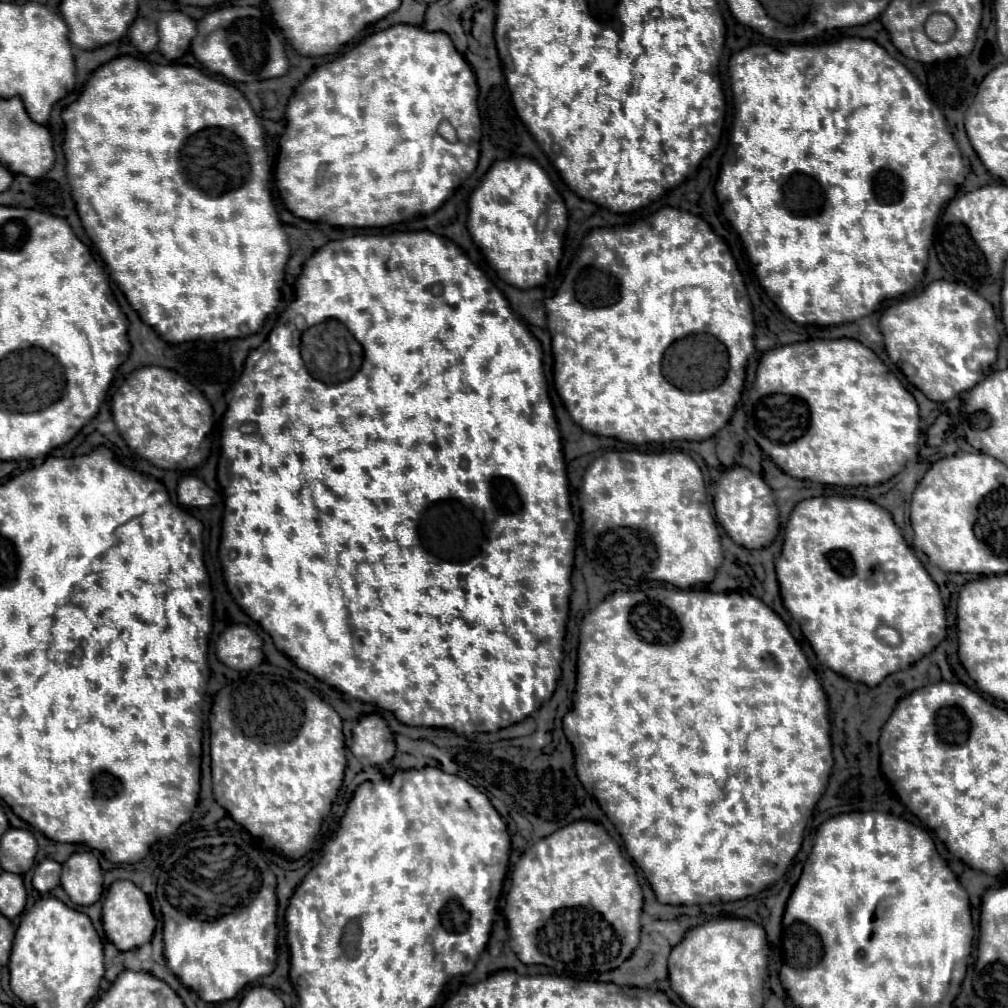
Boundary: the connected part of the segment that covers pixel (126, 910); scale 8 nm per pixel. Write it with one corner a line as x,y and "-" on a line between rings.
117,880
109,886
109,892
103,900
103,928
107,938
119,948
119,950
133,950
153,938
153,930
157,926
157,920
151,912
147,894
137,888
131,880

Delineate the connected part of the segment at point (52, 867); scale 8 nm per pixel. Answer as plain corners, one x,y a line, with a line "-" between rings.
47,858
41,864
37,864
35,876
33,876
33,886
41,894
47,894
55,886
59,886
59,876
61,876
61,864
51,860
51,858

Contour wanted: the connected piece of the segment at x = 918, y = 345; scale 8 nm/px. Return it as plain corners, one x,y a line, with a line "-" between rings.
947,280
931,282
923,292
889,306
879,320
879,328
883,332
885,350
890,360
915,388
919,388
933,402
947,402
953,396
971,390
989,374
997,360
999,334
995,330
993,306
977,290
965,284

